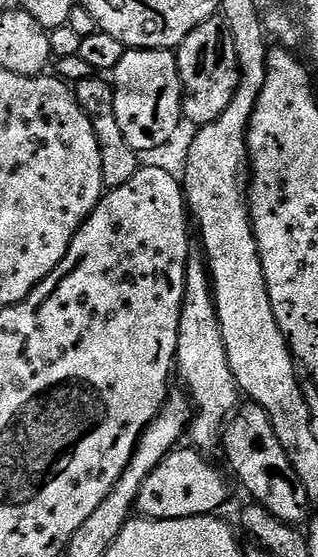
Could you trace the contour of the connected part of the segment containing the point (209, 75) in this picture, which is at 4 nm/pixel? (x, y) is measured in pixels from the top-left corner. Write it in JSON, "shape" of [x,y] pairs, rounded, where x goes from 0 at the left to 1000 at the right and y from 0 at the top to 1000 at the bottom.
{"shape":[[[698,31],[632,41],[557,84],[563,135],[575,145],[575,210],[613,230],[654,226],[720,194],[752,156],[752,110],[733,79],[733,57]]]}

